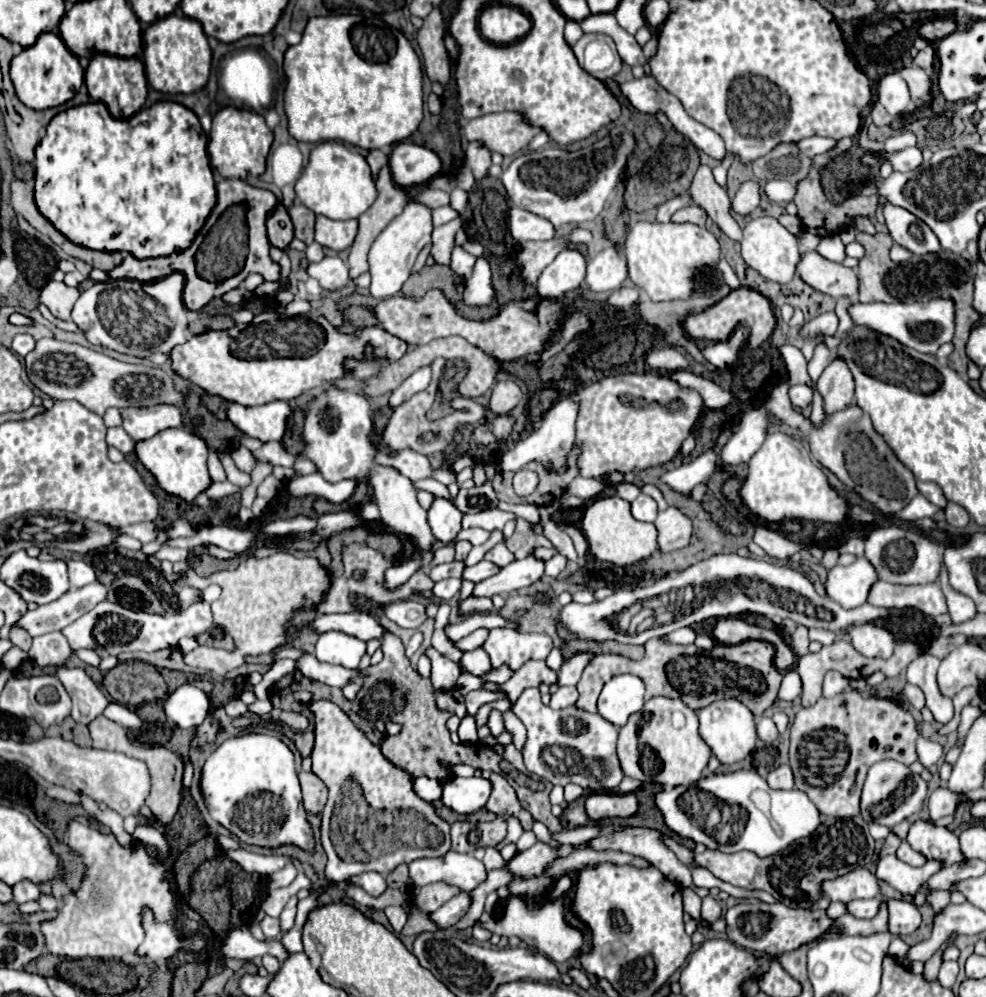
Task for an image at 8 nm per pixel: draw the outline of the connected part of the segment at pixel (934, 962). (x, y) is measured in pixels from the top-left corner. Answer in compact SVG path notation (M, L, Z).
M952 935L952 937L942 945L942 949L940 949L938 953L934 953L934 955L932 955L932 959L928 959L928 961L924 963L924 973L922 973L922 975L924 975L924 979L928 979L928 981L934 981L934 979L936 979L938 969L940 969L940 963L942 963L942 951L944 951L952 941L954 941L954 937L956 937L956 935Z

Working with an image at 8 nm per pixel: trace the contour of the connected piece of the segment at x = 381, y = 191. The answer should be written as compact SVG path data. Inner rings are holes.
M384 167L380 171L380 177L376 181L376 189L378 189L376 201L372 203L372 207L368 211L364 211L358 217L360 229L358 229L358 235L356 235L356 239L350 247L350 255L348 255L350 279L356 279L358 275L362 275L362 271L366 271L366 265L368 265L366 257L368 257L368 251L370 251L374 239L408 205L406 189L398 187L392 181L388 167Z

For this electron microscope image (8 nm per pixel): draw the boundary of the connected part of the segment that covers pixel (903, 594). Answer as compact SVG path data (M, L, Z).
M878 579L872 585L872 591L868 593L866 603L874 607L886 607L886 609L914 607L926 615L948 613L946 597L940 591L938 583L928 583L928 585L918 585L918 587L900 587L900 585L892 585L892 583Z

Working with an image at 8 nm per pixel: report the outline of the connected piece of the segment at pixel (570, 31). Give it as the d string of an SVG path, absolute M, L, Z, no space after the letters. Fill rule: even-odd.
M568 19L568 23L566 23L566 31L564 31L564 37L566 37L566 41L568 41L570 45L574 45L574 43L576 43L576 41L582 37L580 23L578 23L578 21Z

